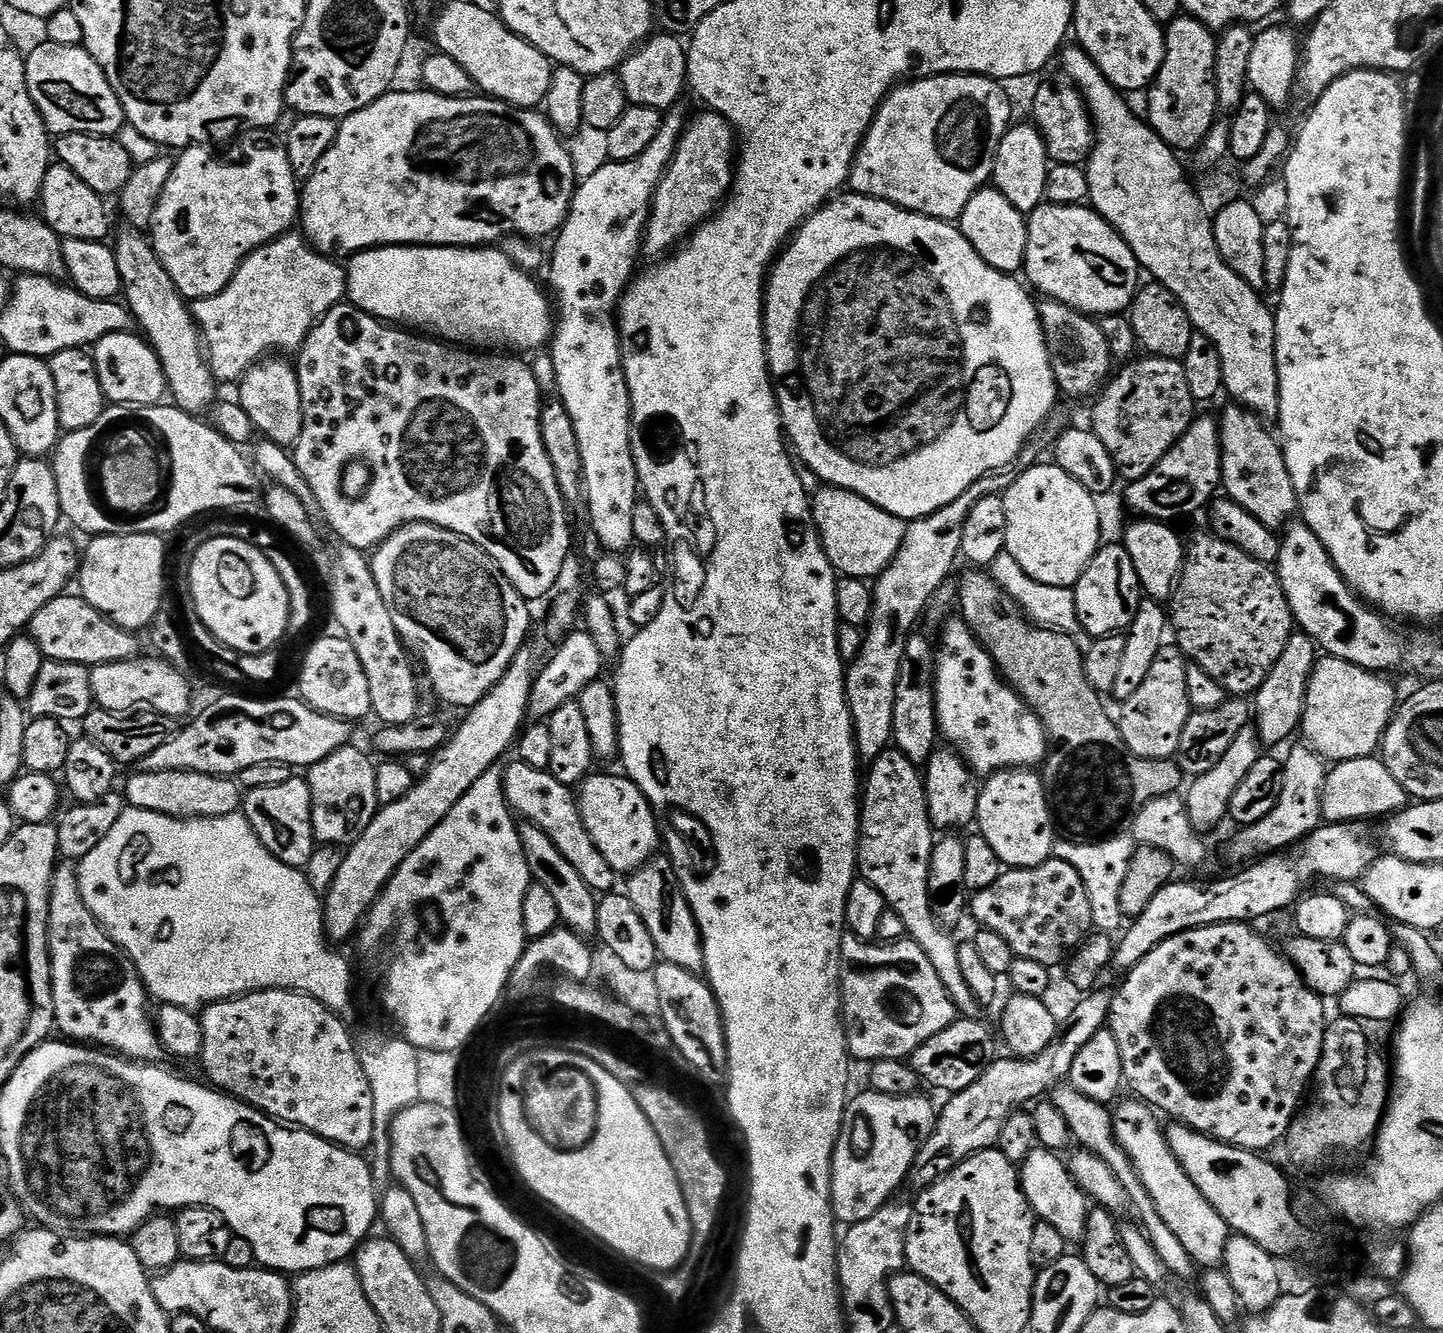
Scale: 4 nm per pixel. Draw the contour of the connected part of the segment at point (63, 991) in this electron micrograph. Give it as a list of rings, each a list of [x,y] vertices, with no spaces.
[[[68,862],[61,863],[52,877],[48,907],[48,950],[52,958],[55,1027],[61,1037],[84,1046],[99,1046],[137,1062],[160,1062],[165,1059],[166,1053],[156,1032],[153,1013],[148,1013],[150,997],[144,987],[144,979],[138,974],[131,958],[106,935],[94,914],[90,914],[82,898],[77,869]]]

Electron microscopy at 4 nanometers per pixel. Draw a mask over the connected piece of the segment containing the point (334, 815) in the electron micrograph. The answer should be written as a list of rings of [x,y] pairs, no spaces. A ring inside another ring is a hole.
[[[352,747],[334,750],[334,754],[322,758],[306,772],[312,799],[312,835],[321,845],[350,846],[362,838],[378,811],[374,794],[376,764],[362,749]]]

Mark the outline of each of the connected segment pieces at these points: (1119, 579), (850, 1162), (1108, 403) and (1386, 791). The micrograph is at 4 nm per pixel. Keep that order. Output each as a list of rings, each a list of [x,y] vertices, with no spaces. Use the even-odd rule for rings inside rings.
[[[1105,543],[1094,554],[1094,558],[1090,558],[1086,570],[1074,586],[1074,602],[1081,633],[1085,637],[1088,635],[1088,638],[1123,633],[1134,622],[1141,599],[1138,570],[1134,570],[1134,561],[1123,543]]]
[[[864,1090],[861,1096],[853,1095],[844,1110],[844,1125],[832,1155],[832,1214],[841,1225],[857,1224],[874,1214],[893,1199],[896,1187],[908,1179],[912,1163],[920,1147],[936,1128],[937,1105],[932,1105],[924,1094],[891,1096]]]
[[[1145,355],[1121,368],[1124,369],[1117,371],[1099,393],[1100,401],[1092,408],[1090,431],[1102,438],[1102,446],[1106,446],[1114,462],[1117,477],[1131,482],[1150,474],[1182,434],[1186,434],[1197,415],[1198,402],[1190,394],[1186,370],[1179,360]]]
[[[1376,756],[1341,760],[1327,769],[1320,795],[1320,814],[1329,824],[1371,821],[1371,816],[1391,817],[1409,807],[1408,791],[1390,774],[1383,759]]]

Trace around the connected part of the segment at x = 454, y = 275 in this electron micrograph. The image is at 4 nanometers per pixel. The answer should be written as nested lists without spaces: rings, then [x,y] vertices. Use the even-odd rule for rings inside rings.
[[[397,246],[394,248],[368,248],[364,252],[355,253],[347,261],[348,274],[347,299],[363,312],[369,312],[378,320],[383,320],[392,326],[403,326],[408,330],[415,330],[429,338],[435,338],[441,342],[447,342],[452,346],[463,346],[468,350],[507,350],[512,354],[524,354],[520,352],[535,353],[543,349],[549,343],[554,331],[554,308],[550,303],[550,296],[543,287],[535,284],[533,277],[524,272],[513,262],[505,252],[501,252],[492,246],[483,248],[434,248],[431,246]]]

